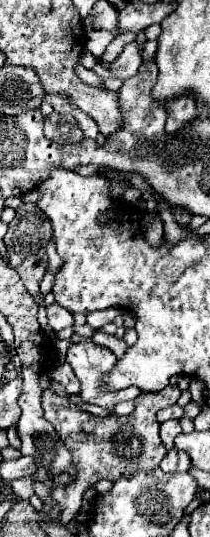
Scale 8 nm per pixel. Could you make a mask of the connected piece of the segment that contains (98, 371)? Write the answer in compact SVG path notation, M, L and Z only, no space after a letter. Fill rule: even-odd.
M91 339L71 343L67 351L67 363L81 381L79 395L85 403L113 409L119 401L131 401L141 395L141 390L137 387L128 387L118 390L117 393L103 393L99 381L115 365L115 361L117 357L107 347L95 345Z

